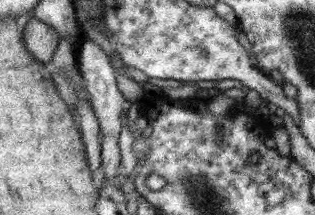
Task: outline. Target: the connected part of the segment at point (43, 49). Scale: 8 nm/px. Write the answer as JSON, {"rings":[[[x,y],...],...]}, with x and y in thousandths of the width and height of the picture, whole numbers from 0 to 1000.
{"rings":[[[98,79],[70,149],[76,200],[98,256],[137,298],[162,307],[168,260],[181,233],[190,167],[162,116],[130,102],[130,93]]]}

